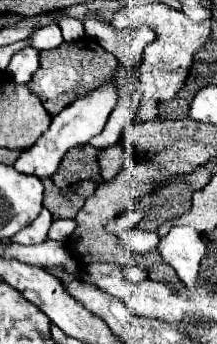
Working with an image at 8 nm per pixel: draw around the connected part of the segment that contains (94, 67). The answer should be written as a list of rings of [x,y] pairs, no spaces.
[[[83,37],[73,43],[65,41],[55,49],[39,53],[39,69],[33,73],[29,89],[41,99],[49,115],[57,115],[63,107],[71,105],[73,101],[89,95],[91,91],[107,83],[115,69],[115,57],[107,53],[93,37]]]

